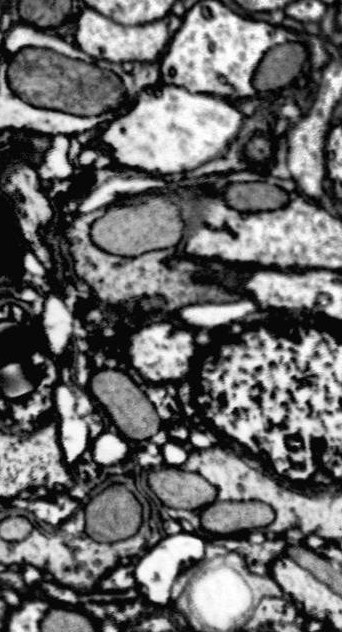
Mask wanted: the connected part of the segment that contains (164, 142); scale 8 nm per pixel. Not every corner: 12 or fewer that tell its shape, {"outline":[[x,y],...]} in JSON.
{"outline":[[179,86],[143,90],[101,134],[117,166],[223,158],[245,114]]}

